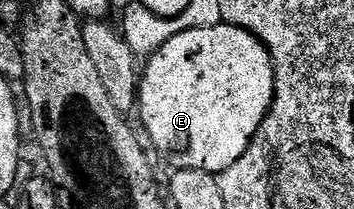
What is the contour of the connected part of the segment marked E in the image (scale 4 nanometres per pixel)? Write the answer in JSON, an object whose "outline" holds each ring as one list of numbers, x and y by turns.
{"outline":[[223,21,207,27,186,29,159,51,147,56,142,74,138,79,138,112,139,126,144,126,143,134,148,134,147,142,152,142,151,150,169,159,173,168,182,171,210,171,219,173,230,169,242,153,250,145,254,133,260,128,260,122,268,112,272,98,274,80,272,64,268,52,258,42,256,36,240,27,235,27]]}

